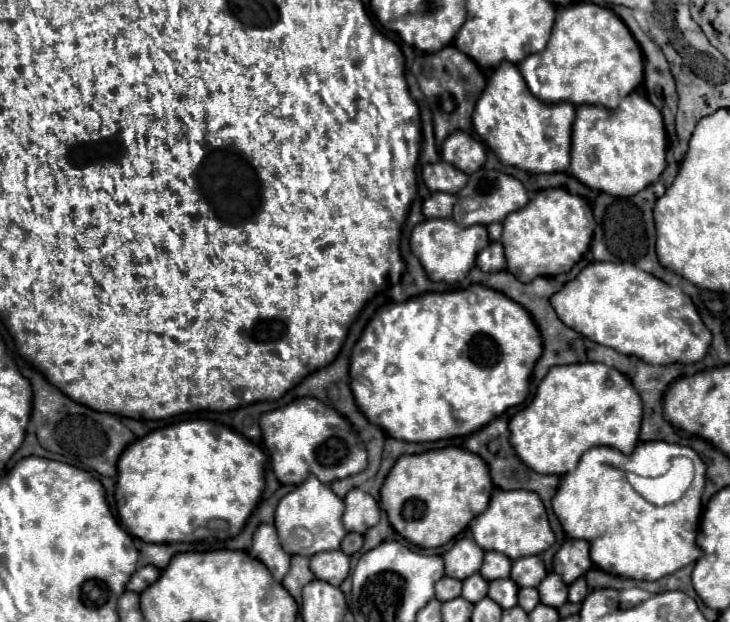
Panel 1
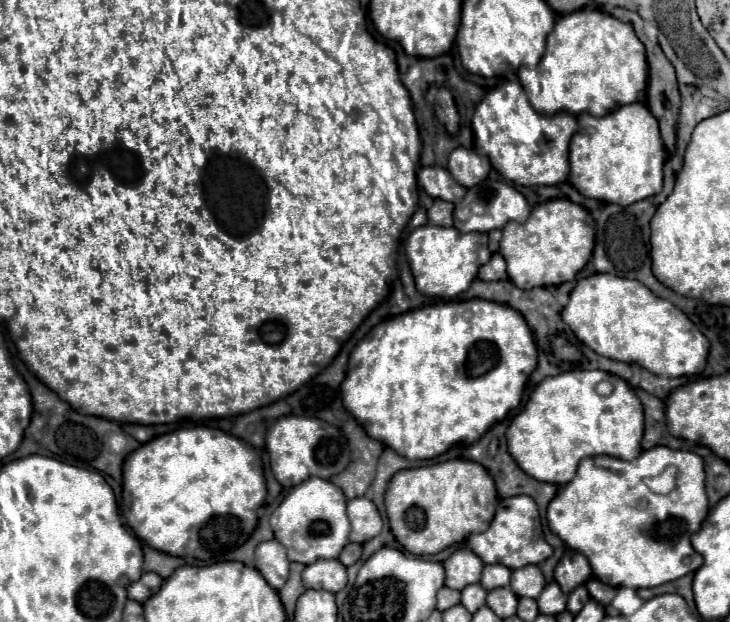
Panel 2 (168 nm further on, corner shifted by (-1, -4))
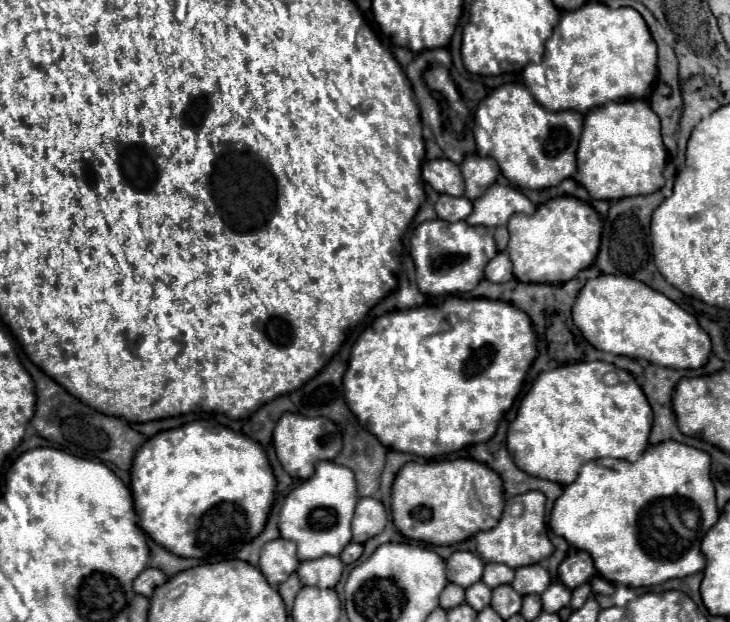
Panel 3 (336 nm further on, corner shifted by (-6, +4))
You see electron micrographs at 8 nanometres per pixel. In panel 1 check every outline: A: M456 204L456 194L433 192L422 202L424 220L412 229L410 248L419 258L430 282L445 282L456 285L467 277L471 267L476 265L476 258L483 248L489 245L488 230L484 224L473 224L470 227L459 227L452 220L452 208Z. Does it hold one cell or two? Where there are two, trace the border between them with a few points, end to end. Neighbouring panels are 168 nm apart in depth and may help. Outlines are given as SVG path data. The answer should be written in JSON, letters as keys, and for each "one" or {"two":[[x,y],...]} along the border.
{"A":{"two":[[451,217],[437,218],[424,219]]}}

